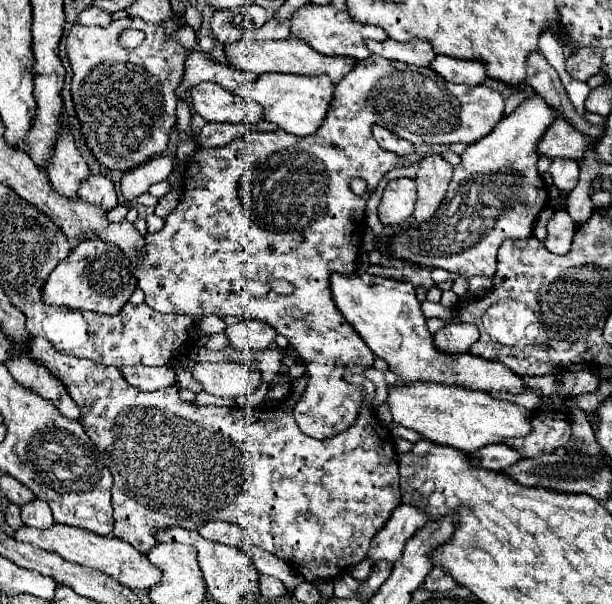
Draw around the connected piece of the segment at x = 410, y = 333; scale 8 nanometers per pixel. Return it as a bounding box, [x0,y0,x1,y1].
[331,272,567,412]

